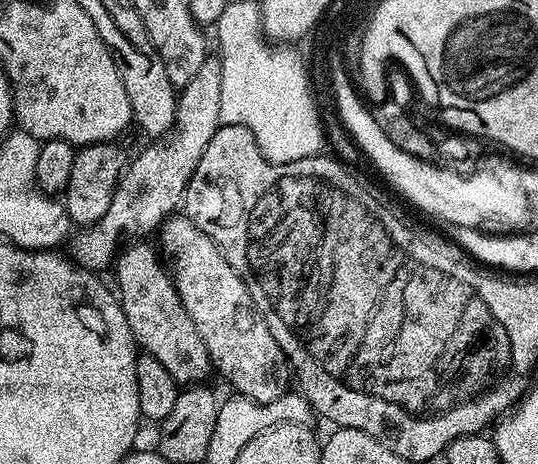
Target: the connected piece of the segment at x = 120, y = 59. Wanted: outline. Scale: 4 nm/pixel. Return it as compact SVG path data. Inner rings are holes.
M126 27L115 34L100 34L101 42L109 50L113 58L113 66L117 66L117 74L121 74L121 86L125 86L125 94L129 94L129 106L134 127L140 128L147 138L162 138L175 125L177 114L177 89L169 82L169 73L165 70L165 62L153 50L138 48L130 40Z

